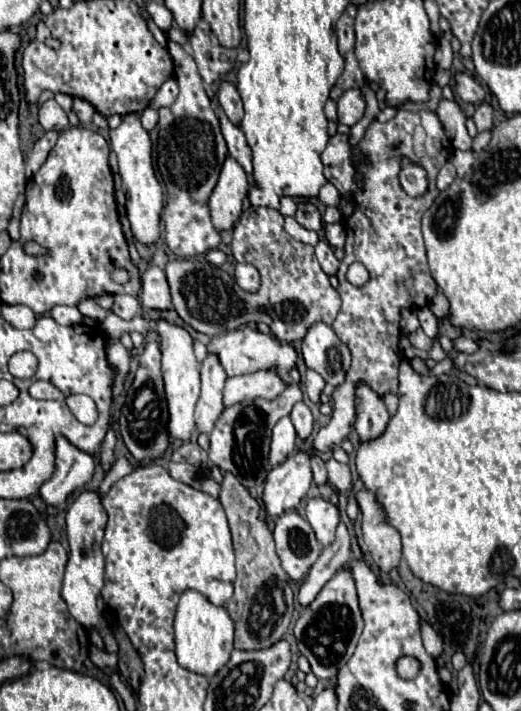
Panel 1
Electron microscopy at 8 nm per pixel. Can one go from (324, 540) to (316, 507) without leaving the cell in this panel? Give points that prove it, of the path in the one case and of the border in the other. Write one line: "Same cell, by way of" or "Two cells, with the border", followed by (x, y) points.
Same cell, by way of (322, 532)

